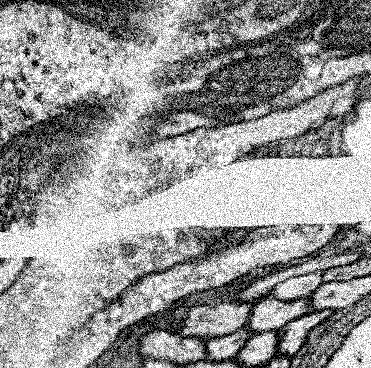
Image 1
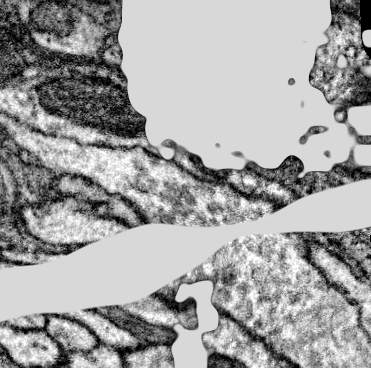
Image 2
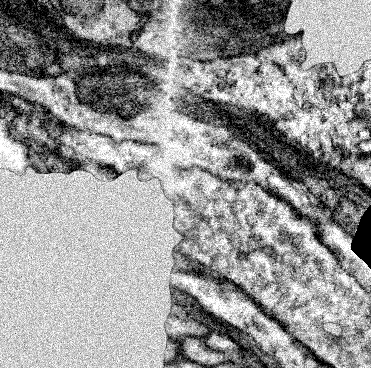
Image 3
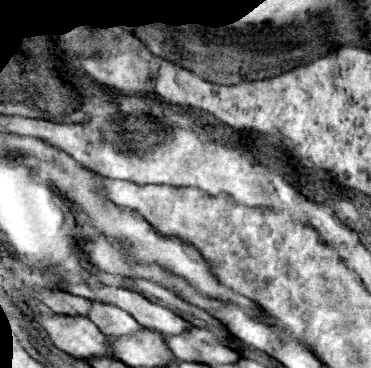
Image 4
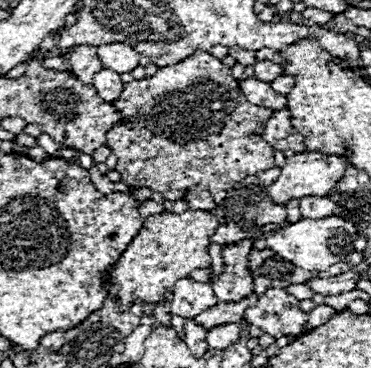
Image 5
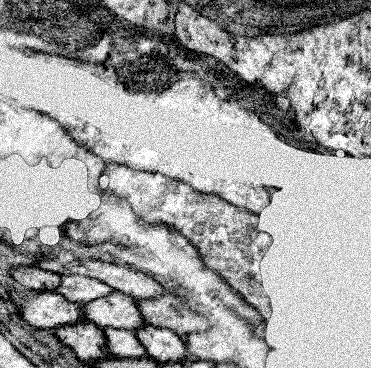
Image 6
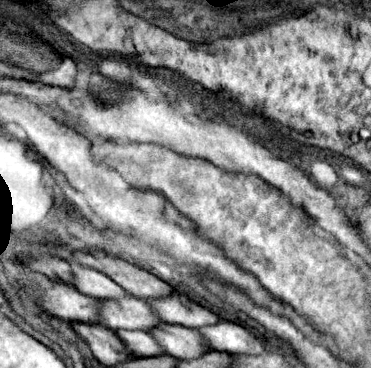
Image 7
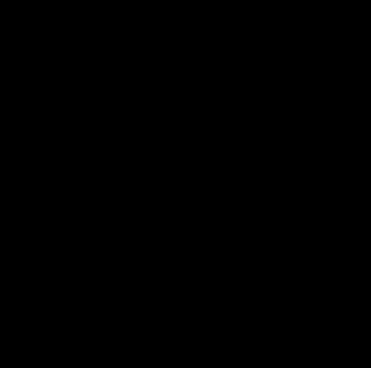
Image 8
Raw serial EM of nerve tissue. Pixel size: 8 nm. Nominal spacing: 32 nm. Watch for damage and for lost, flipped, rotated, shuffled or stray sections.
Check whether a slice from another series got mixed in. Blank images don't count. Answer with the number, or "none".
5

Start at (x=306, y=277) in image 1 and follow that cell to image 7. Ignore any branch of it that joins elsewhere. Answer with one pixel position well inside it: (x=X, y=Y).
(x=95, y=286)

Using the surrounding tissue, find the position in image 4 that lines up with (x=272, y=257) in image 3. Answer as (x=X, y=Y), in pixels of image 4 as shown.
(x=299, y=281)

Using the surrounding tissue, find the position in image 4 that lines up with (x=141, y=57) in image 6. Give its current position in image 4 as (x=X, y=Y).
(x=126, y=118)

